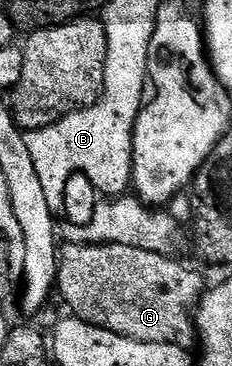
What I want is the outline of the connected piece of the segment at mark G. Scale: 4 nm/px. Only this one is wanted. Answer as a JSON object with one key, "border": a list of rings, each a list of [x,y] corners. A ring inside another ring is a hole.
{"border":[[[64,242],[59,249],[59,278],[57,280],[57,295],[67,302],[67,307],[72,316],[81,321],[85,321],[94,327],[105,329],[109,333],[117,333],[121,337],[129,337],[133,341],[142,343],[168,343],[188,349],[194,348],[197,343],[197,332],[195,330],[195,316],[193,314],[198,302],[199,296],[205,290],[204,276],[198,271],[190,271],[185,264],[178,258],[167,258],[159,256],[156,252],[145,252],[143,249],[137,249],[130,245],[121,245],[113,243],[91,243],[75,244]]]}

